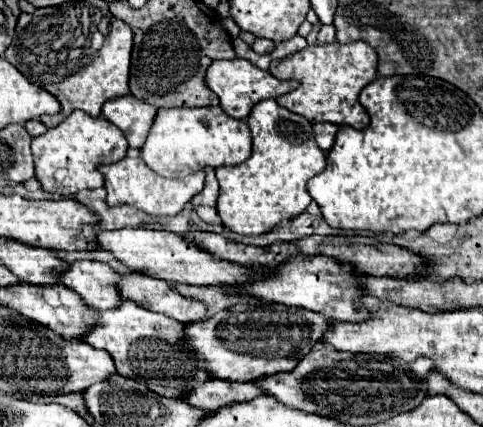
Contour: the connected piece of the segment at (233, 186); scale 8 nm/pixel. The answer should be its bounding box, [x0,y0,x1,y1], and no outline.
[216,100,326,236]

